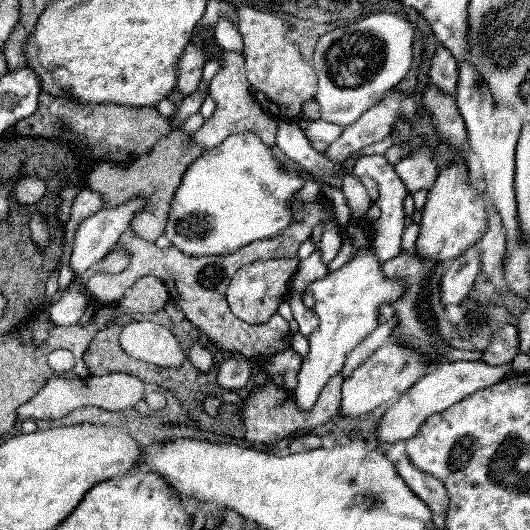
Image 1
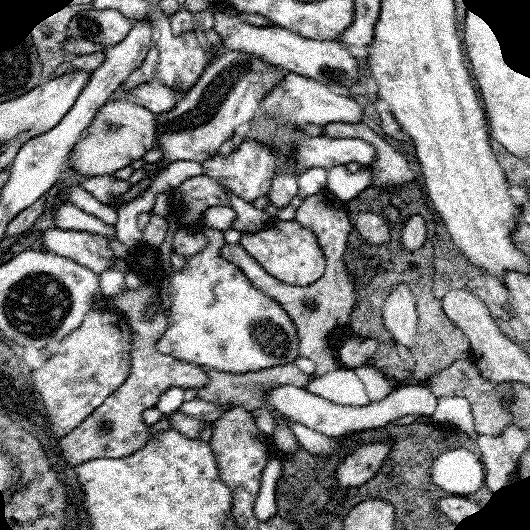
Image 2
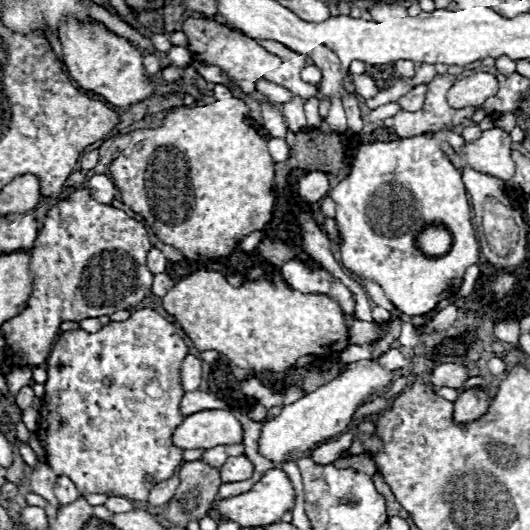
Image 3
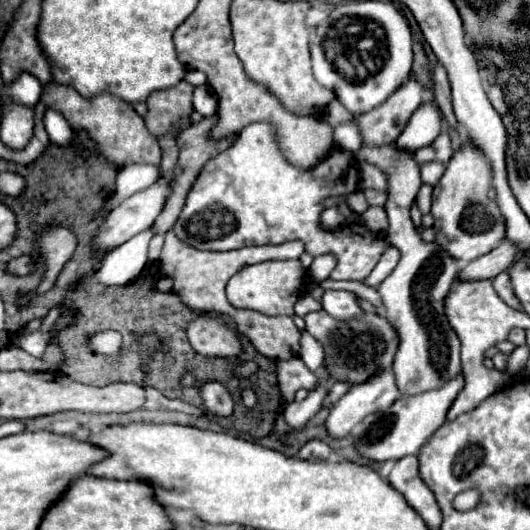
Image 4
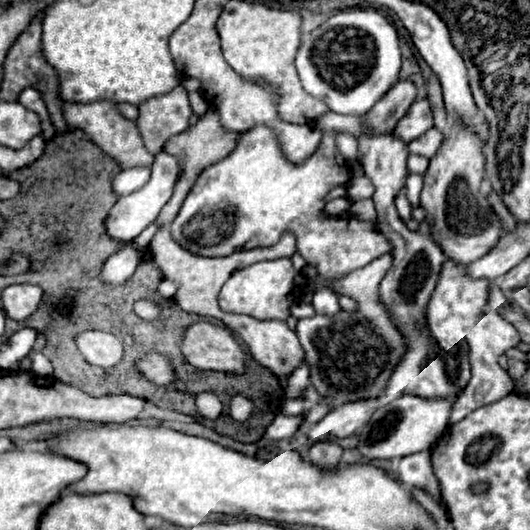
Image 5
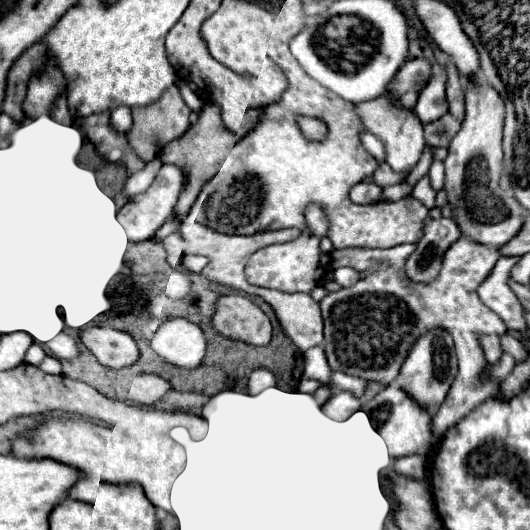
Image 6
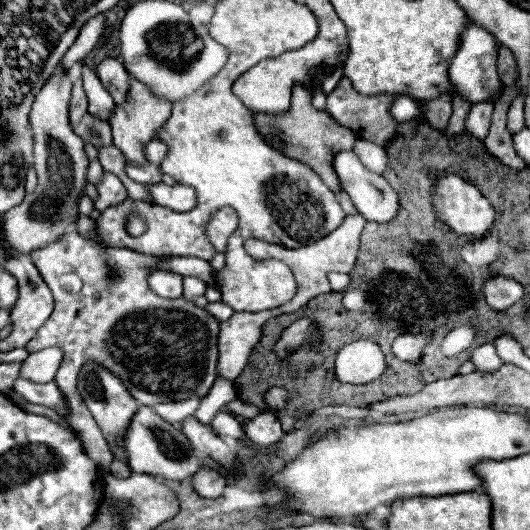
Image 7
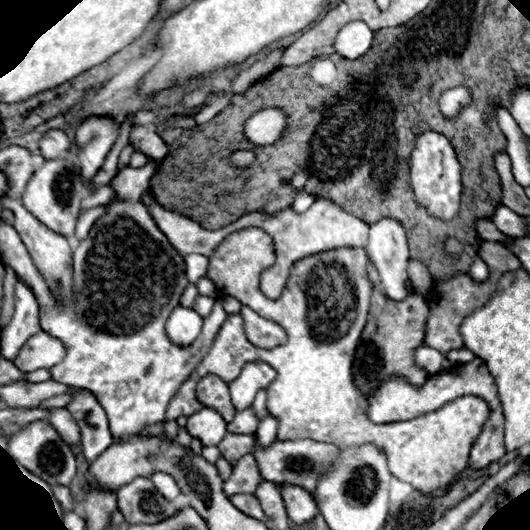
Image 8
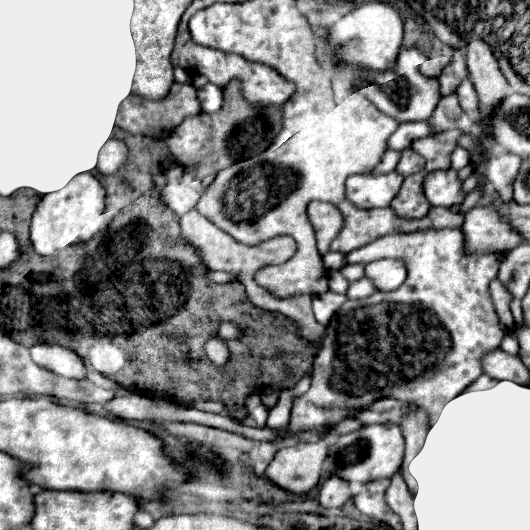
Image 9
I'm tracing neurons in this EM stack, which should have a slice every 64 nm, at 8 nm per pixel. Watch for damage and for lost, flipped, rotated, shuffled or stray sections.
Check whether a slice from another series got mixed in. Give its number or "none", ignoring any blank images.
3

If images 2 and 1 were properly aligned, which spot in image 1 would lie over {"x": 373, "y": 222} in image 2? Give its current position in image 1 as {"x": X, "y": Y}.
{"x": 242, "y": 377}

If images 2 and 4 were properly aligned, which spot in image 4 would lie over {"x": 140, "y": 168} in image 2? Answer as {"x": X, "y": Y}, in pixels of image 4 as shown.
{"x": 419, "y": 224}

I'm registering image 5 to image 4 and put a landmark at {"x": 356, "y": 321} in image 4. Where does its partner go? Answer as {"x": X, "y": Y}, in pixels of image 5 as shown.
{"x": 347, "y": 327}

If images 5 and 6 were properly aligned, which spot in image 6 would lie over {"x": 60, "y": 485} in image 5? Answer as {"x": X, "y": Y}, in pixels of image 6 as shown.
{"x": 75, "y": 489}

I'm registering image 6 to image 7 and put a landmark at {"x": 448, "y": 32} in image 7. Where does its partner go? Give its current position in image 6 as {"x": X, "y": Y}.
{"x": 74, "y": 47}

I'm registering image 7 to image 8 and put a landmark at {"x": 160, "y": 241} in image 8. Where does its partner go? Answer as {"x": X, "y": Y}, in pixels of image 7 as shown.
{"x": 211, "y": 351}

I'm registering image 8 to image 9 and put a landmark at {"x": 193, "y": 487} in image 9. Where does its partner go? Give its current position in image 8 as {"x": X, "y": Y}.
{"x": 167, "y": 45}

